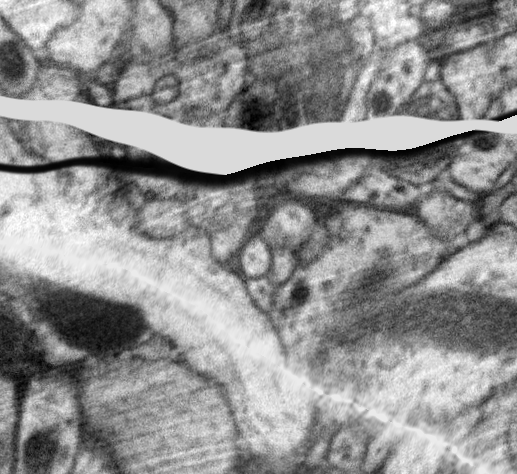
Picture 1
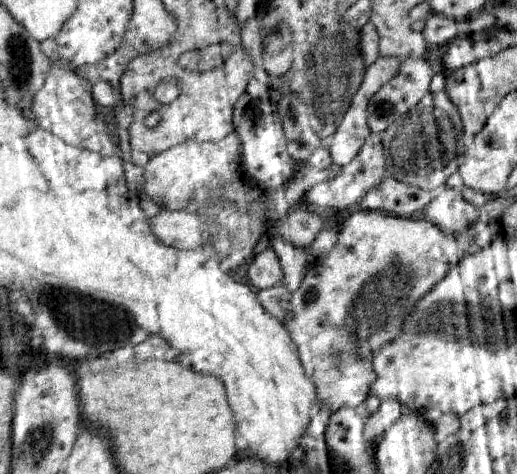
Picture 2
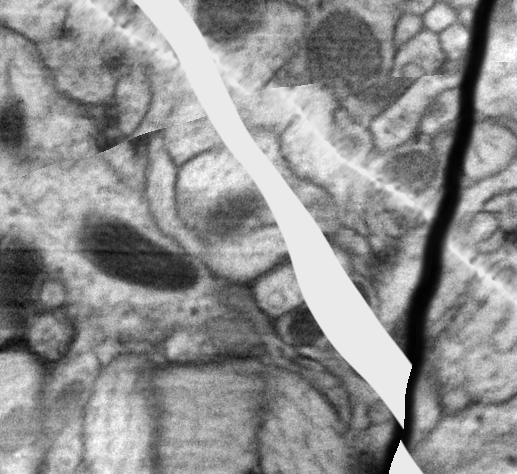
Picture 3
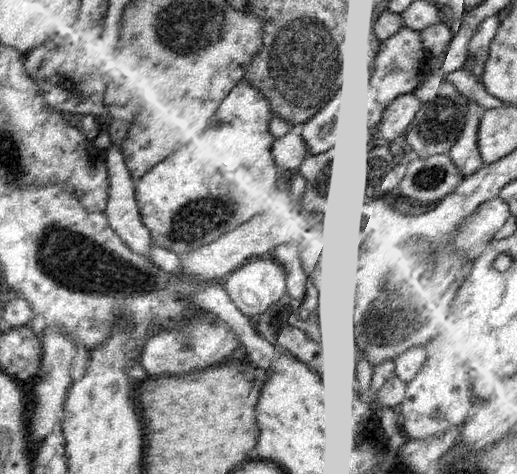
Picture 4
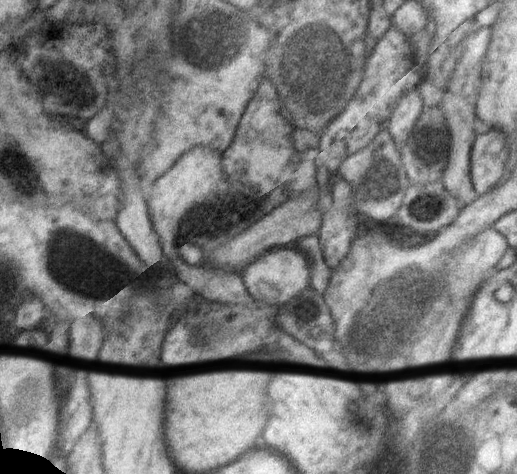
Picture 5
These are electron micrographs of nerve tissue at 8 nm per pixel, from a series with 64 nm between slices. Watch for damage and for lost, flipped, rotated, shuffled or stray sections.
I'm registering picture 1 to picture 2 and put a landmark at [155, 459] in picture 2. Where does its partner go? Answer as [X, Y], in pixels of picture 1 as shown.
[159, 464]

